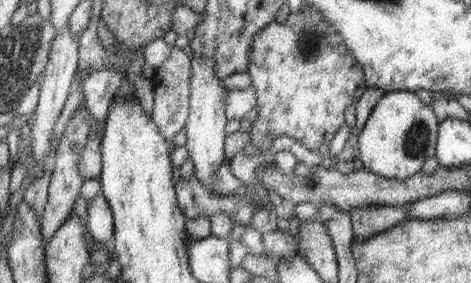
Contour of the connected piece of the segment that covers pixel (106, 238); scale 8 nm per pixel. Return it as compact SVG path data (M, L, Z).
M99 193L87 206L87 227L97 243L110 244L113 240L114 224L111 207Z

